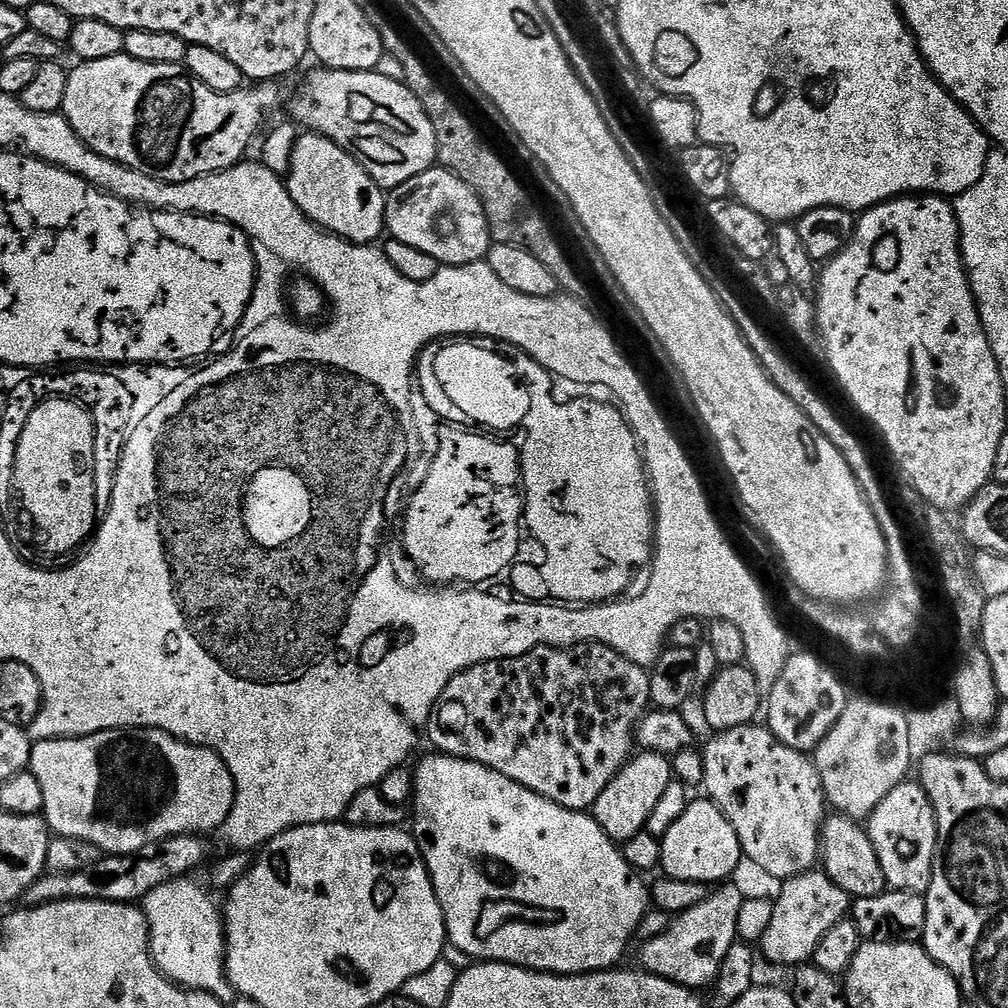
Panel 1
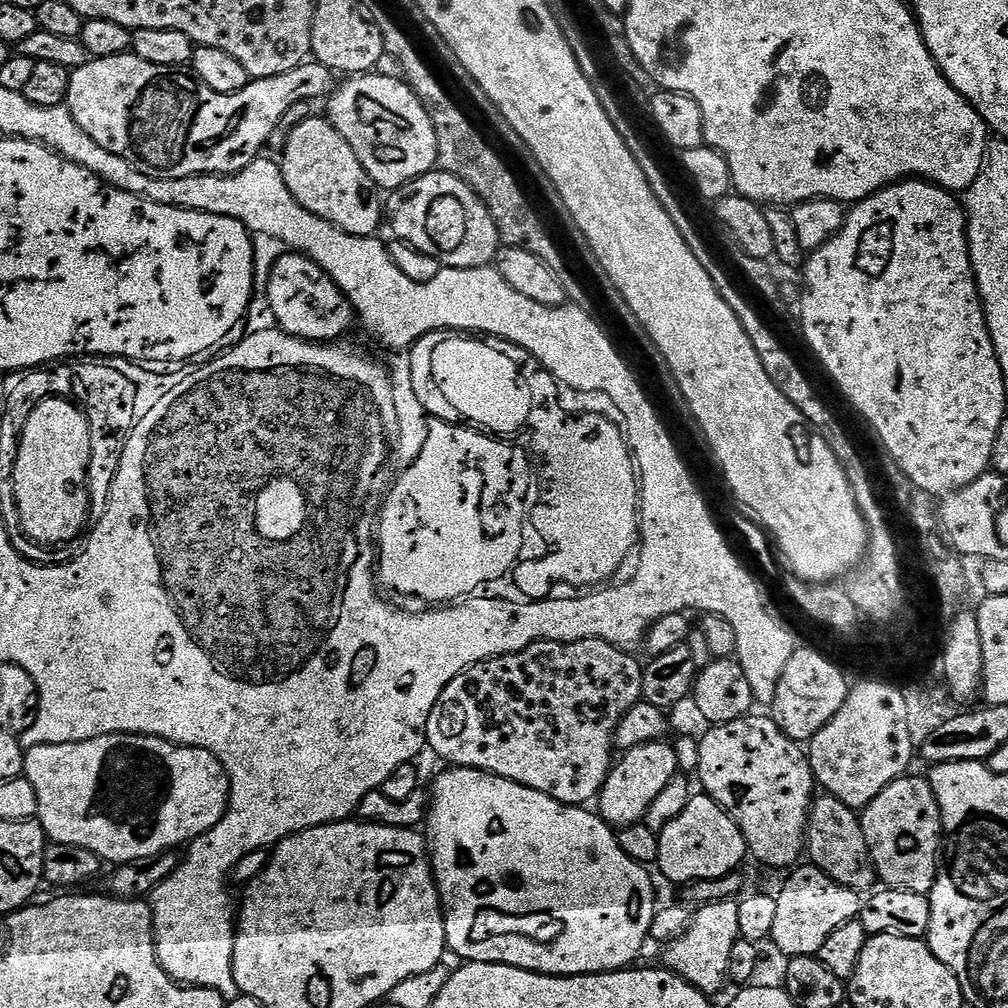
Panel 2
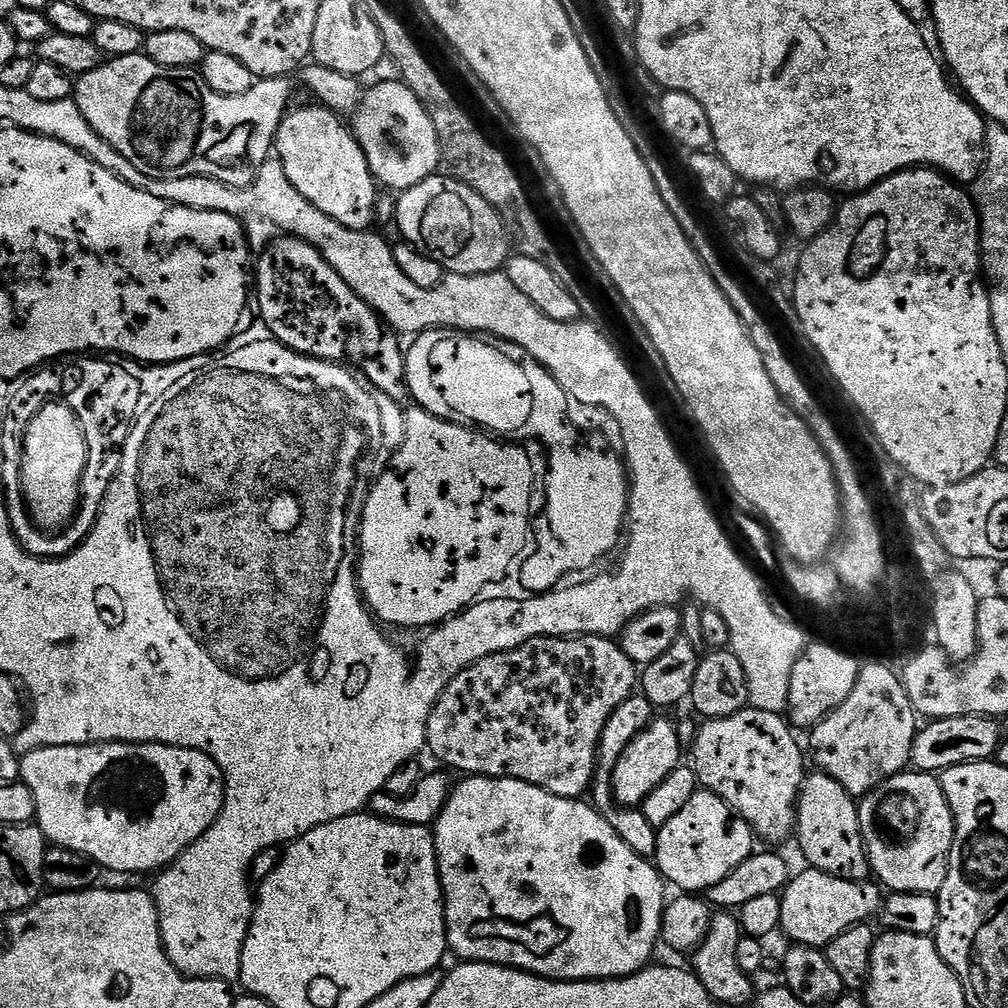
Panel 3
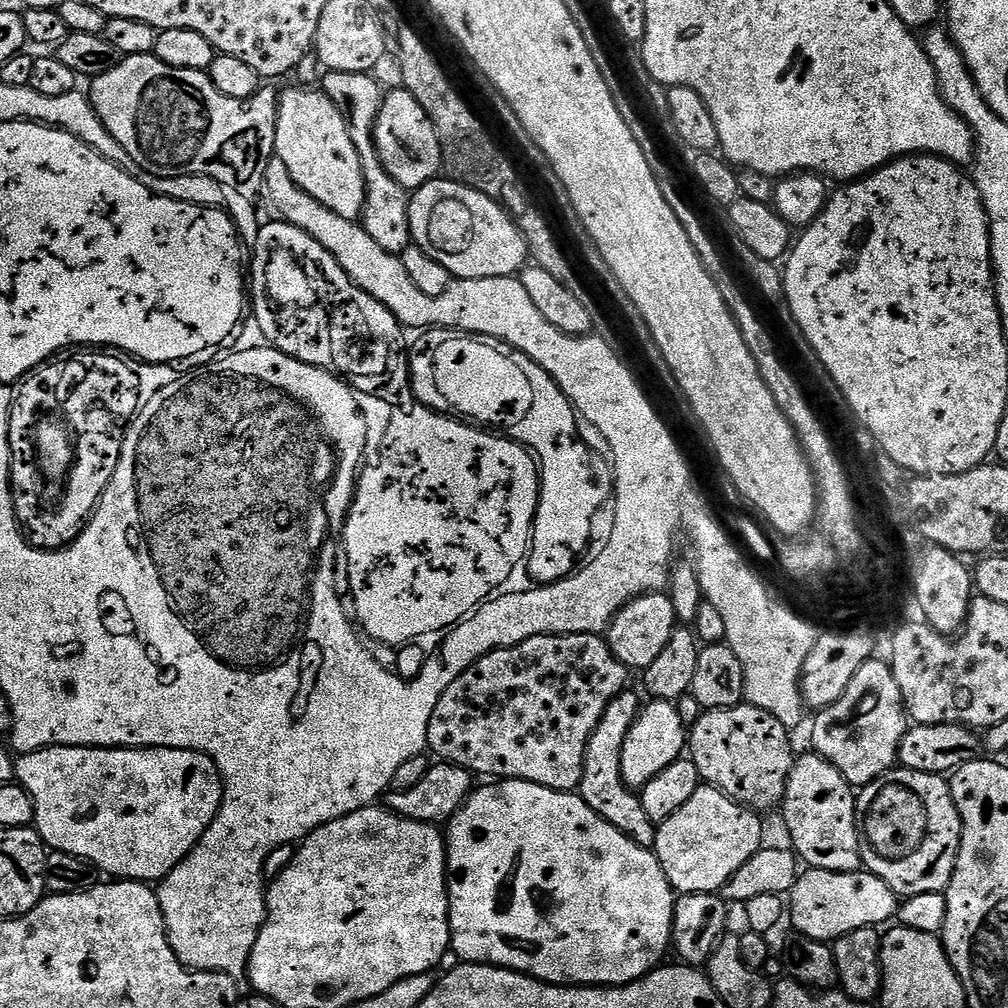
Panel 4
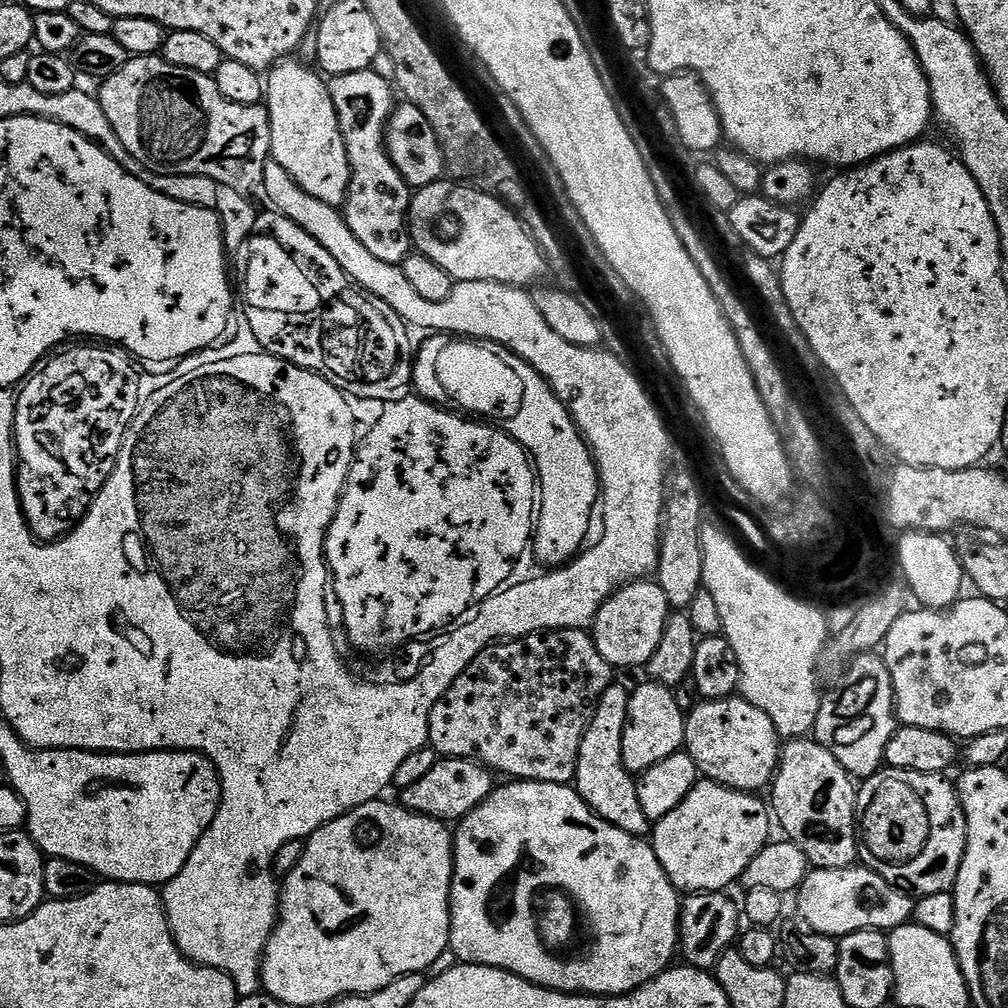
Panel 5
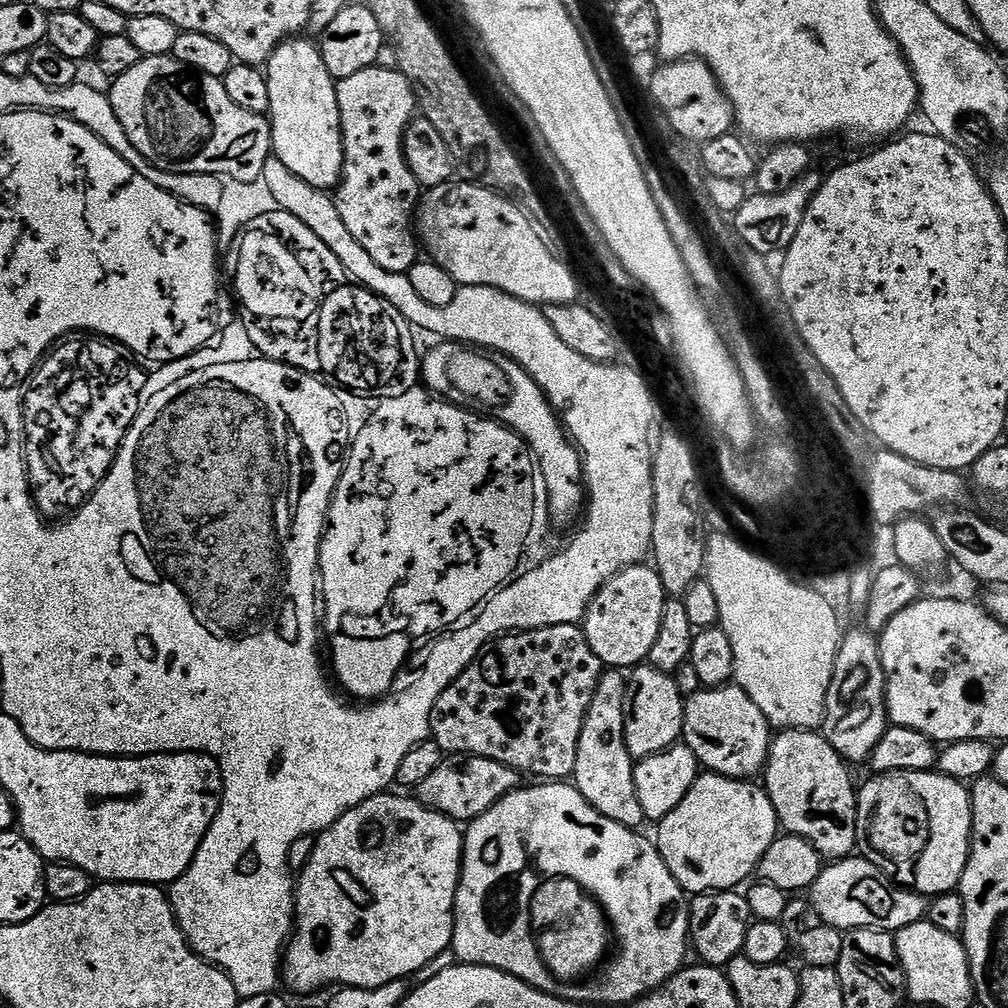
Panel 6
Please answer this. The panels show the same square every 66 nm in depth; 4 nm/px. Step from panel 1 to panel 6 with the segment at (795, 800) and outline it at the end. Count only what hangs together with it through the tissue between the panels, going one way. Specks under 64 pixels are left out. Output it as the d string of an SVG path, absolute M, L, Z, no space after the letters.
M739 686L699 691L693 696L689 695L686 700L683 743L687 744L690 750L694 750L694 754L707 771L717 772L720 776L729 776L735 780L751 781L753 778L759 777L767 765L768 752L772 749L774 739L773 729L762 714L762 710L758 710L758 706L754 706L752 699Z

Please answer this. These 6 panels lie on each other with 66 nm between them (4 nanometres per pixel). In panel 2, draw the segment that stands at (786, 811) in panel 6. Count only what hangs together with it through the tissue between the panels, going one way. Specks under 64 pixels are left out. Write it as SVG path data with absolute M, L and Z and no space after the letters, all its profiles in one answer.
M820 794L813 799L812 810L808 814L806 856L812 859L809 861L815 867L834 878L836 884L861 894L871 893L877 887L876 867L866 846L866 838L862 834L860 817L853 809L838 802L838 798Z

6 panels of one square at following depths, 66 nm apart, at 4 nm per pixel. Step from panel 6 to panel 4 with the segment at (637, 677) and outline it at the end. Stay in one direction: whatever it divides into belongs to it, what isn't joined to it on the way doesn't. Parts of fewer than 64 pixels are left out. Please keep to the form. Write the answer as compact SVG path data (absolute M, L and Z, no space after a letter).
M649 699L643 705L634 722L630 726L630 734L626 734L626 742L622 746L622 778L625 789L639 790L670 766L670 762L681 759L686 752L686 729L679 717L677 705L670 700Z

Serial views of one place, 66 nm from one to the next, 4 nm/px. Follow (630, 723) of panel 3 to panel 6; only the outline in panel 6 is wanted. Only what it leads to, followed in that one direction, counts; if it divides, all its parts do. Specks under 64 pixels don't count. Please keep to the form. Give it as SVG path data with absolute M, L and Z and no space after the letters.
M608 670L600 677L600 685L592 699L592 709L588 711L586 722L582 726L582 734L578 742L578 758L574 773L574 787L610 822L618 822L627 828L637 830L645 827L646 821L642 814L642 802L638 802L638 790L634 786L634 774L636 769L630 750L626 750L626 738L624 737L624 710L626 707L626 676L620 670Z

